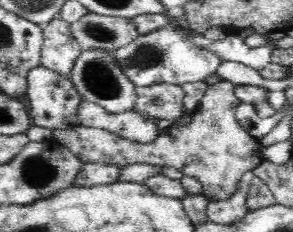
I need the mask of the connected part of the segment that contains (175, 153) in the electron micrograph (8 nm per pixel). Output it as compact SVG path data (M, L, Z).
M220 80L208 85L205 95L201 97L199 105L193 113L183 114L177 120L164 125L161 134L152 143L137 143L122 139L110 131L95 127L75 126L73 129L53 129L51 139L63 145L73 155L76 155L84 164L102 161L114 163L124 168L131 163L152 163L160 166L175 166L191 177L197 177L203 186L203 194L210 200L229 199L237 191L237 183L247 171L255 169L264 159L261 155L261 145L255 137L249 135L246 129L240 126L236 118L237 106L241 103L235 95L235 84Z

